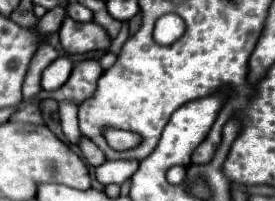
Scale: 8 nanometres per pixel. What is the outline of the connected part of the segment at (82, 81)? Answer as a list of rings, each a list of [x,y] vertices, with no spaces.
[[[96,60],[78,62],[74,66],[68,82],[60,90],[52,92],[50,96],[54,100],[58,100],[58,102],[70,98],[70,100],[76,100],[80,104],[80,102],[84,102],[86,98],[90,98],[94,94],[96,82],[98,82],[100,76],[102,76],[102,68],[100,68],[100,64]]]

